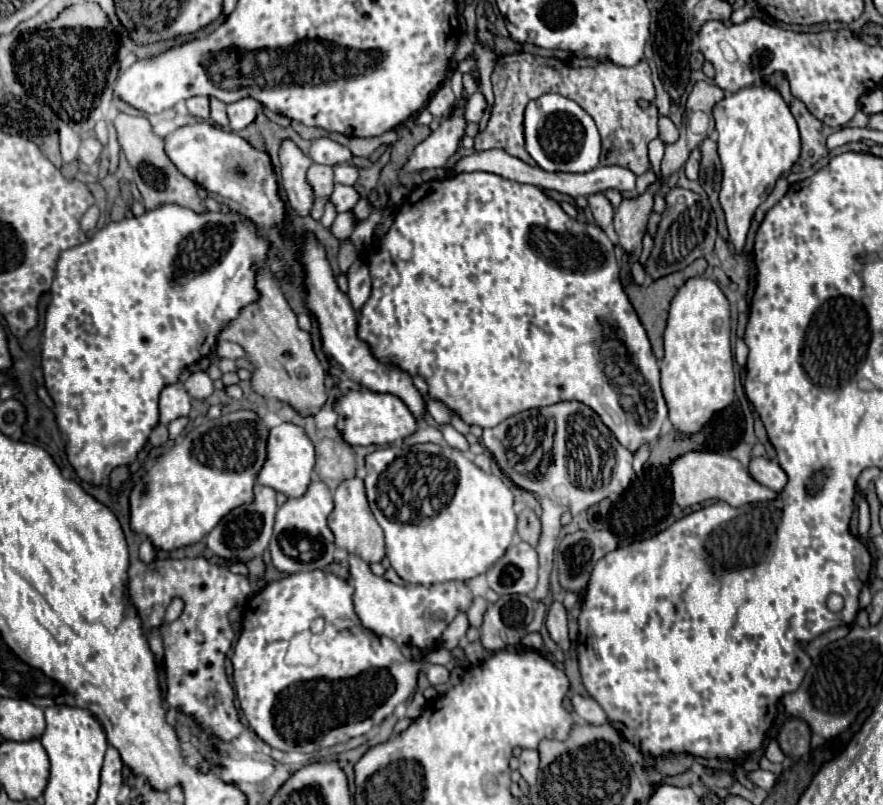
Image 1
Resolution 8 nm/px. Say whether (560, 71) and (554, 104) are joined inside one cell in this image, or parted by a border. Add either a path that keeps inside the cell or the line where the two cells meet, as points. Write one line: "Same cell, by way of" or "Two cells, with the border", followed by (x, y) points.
Two cells, with the border (527, 152), (524, 142), (525, 109), (533, 99), (538, 99), (541, 95), (549, 93), (558, 93), (578, 103), (591, 115), (600, 135)

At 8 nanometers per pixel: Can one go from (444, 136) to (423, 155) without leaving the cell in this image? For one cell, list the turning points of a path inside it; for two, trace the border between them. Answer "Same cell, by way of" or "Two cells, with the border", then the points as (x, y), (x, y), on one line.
Same cell, by way of (429, 147)

